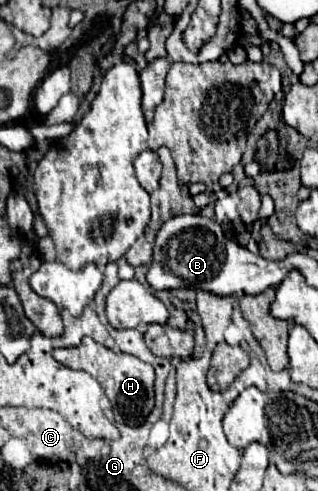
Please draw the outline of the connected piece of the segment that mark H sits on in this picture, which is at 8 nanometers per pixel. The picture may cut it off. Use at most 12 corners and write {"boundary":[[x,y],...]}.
{"boundary":[[90,336],[52,354],[92,374],[116,422],[138,426],[154,408],[154,368]]}

